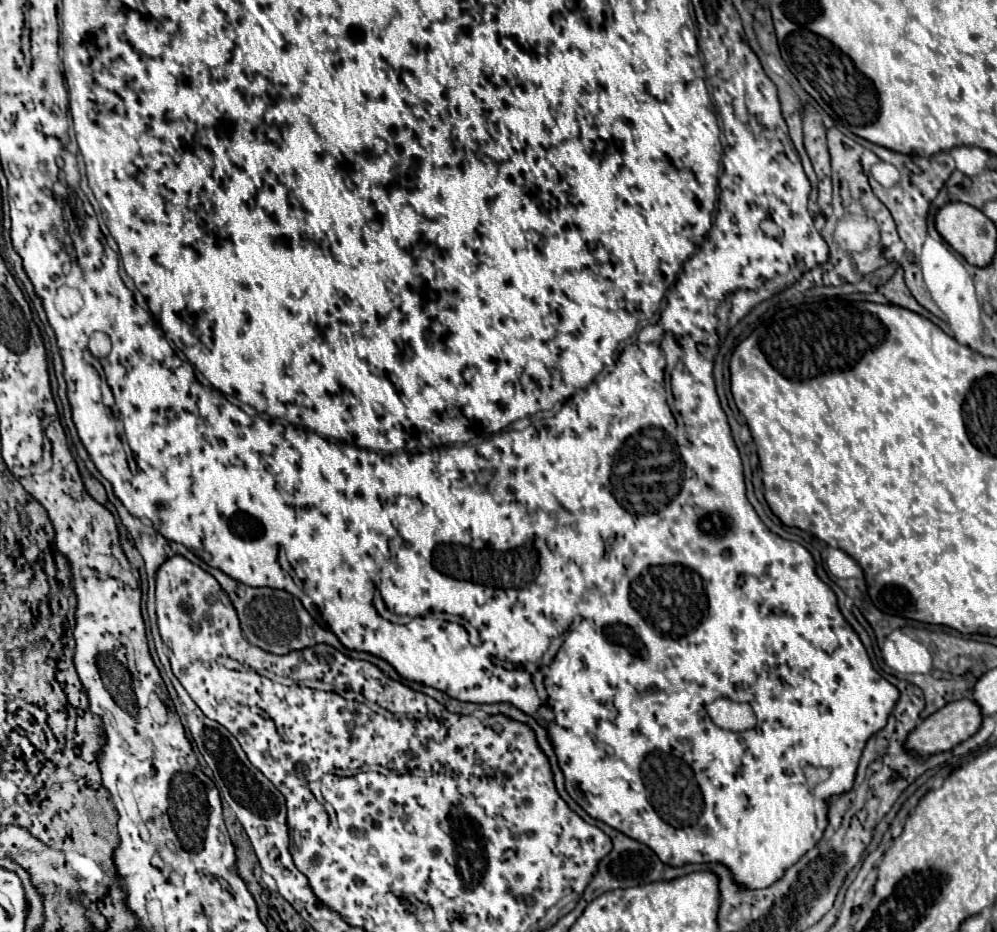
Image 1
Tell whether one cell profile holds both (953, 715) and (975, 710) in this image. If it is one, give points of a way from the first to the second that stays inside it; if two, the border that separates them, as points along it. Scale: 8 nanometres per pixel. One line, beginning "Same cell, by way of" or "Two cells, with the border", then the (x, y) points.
Same cell, by way of (967, 706)

